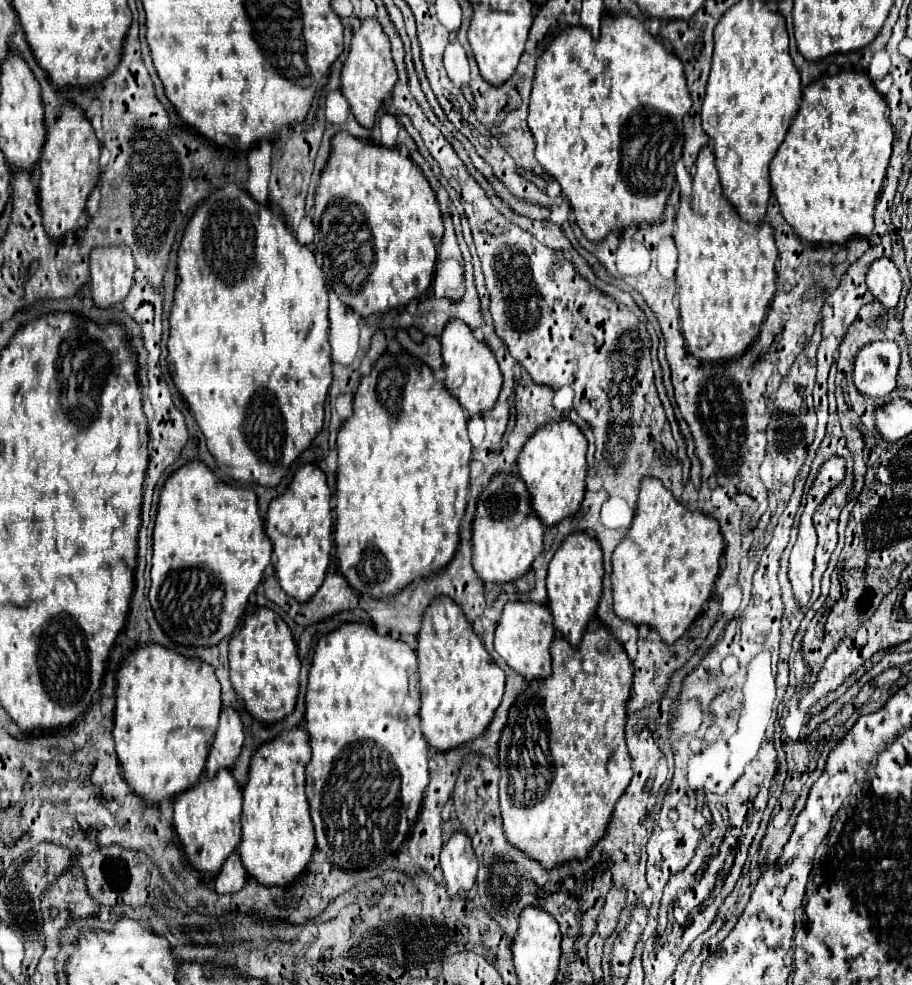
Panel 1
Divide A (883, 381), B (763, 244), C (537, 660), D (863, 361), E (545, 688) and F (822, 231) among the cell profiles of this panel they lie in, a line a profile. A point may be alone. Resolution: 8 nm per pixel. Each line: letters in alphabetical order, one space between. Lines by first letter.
A D
B
C
E
F

